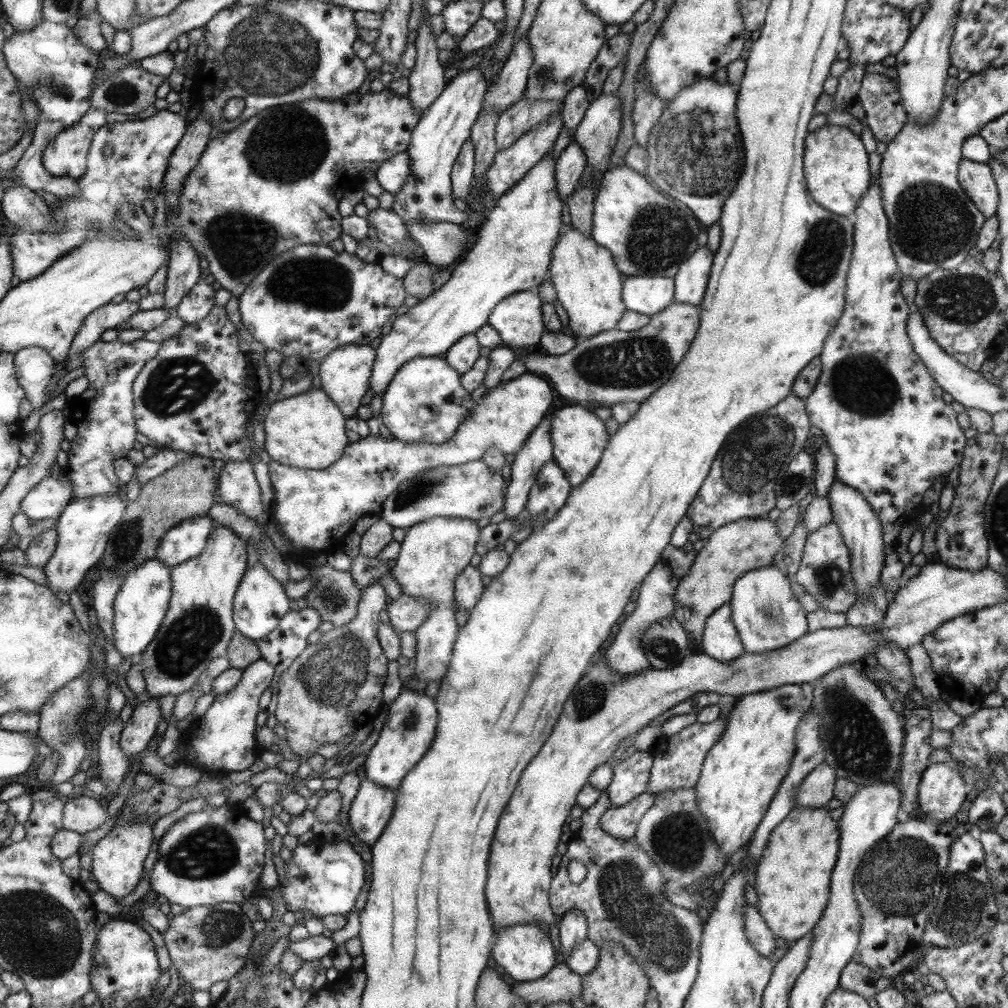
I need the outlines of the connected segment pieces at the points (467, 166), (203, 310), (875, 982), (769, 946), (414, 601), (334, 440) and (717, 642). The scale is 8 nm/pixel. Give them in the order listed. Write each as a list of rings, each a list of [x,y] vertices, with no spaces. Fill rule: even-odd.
[[[471,139],[463,144],[459,158],[456,159],[454,170],[451,171],[452,189],[454,197],[467,201],[472,195],[474,178],[475,152]]]
[[[200,280],[174,312],[188,325],[206,319],[211,308],[215,306],[215,292],[212,284],[208,285],[204,280]]]
[[[853,959],[844,968],[840,987],[860,996],[872,998],[882,989],[895,986],[896,980],[880,976],[877,972],[854,962]]]
[[[747,905],[745,920],[746,920],[746,934],[748,941],[754,946],[756,950],[769,959],[773,958],[776,948],[776,936],[772,930],[768,928],[766,921],[759,914],[759,911],[751,905]]]
[[[403,594],[386,607],[389,625],[398,635],[402,632],[414,632],[425,622],[432,605],[425,598],[412,598]]]
[[[310,388],[302,395],[278,399],[266,411],[265,451],[272,461],[280,462],[280,465],[310,470],[328,469],[343,459],[344,452],[350,446],[347,420],[343,410],[322,388]]]
[[[730,602],[723,604],[708,618],[700,650],[726,665],[738,660],[745,653],[746,649],[736,628]]]

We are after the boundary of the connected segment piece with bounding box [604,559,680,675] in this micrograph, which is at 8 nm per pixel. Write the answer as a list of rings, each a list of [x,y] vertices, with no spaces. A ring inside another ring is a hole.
[[[660,559],[654,570],[643,580],[637,601],[634,603],[634,609],[621,624],[615,641],[605,649],[604,655],[609,664],[612,664],[614,673],[636,675],[636,673],[642,673],[653,668],[650,666],[648,658],[646,658],[641,634],[645,632],[649,624],[653,624],[657,620],[663,620],[663,618],[675,617],[675,592],[678,590],[679,585],[680,578],[672,572],[670,565],[664,564]]]

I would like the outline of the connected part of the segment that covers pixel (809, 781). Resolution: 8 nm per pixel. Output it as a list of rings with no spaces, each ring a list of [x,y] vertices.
[[[820,763],[803,780],[795,802],[796,807],[827,807],[828,802],[834,797],[837,779],[834,769],[828,763]]]

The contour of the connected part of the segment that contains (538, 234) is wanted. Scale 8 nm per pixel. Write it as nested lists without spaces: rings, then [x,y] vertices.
[[[546,155],[540,163],[531,168],[522,180],[505,195],[496,199],[490,205],[488,215],[480,222],[480,235],[475,246],[468,250],[462,259],[454,265],[450,279],[440,289],[428,295],[416,306],[405,309],[393,321],[390,331],[381,340],[378,354],[375,358],[374,371],[371,376],[371,389],[374,396],[385,392],[392,378],[404,367],[404,364],[418,357],[438,357],[442,352],[448,352],[463,336],[474,335],[479,328],[488,324],[488,318],[496,306],[510,294],[537,290],[538,286],[549,278],[553,254],[558,238],[561,237],[560,214],[562,201],[556,193],[554,180],[555,161]]]

